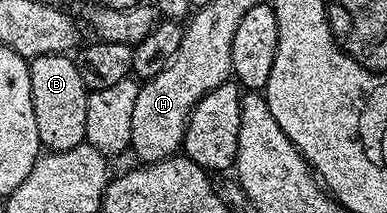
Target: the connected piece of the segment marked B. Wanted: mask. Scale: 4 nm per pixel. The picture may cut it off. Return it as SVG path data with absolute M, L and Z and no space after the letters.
M62 53L41 55L30 58L31 70L29 71L29 87L33 95L33 115L37 115L37 135L39 144L46 152L60 153L73 151L73 147L84 144L87 139L85 131L85 115L87 114L87 98L89 90L81 79L81 71L76 67L70 56Z

